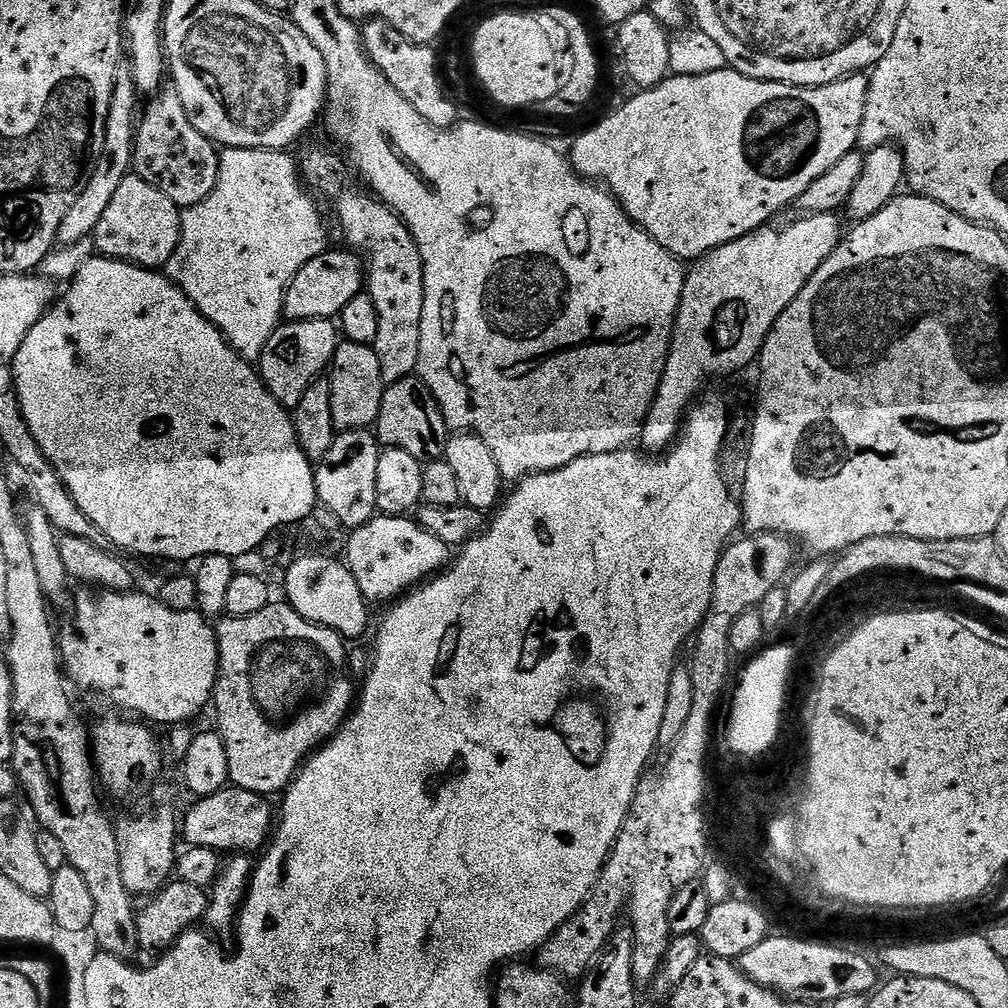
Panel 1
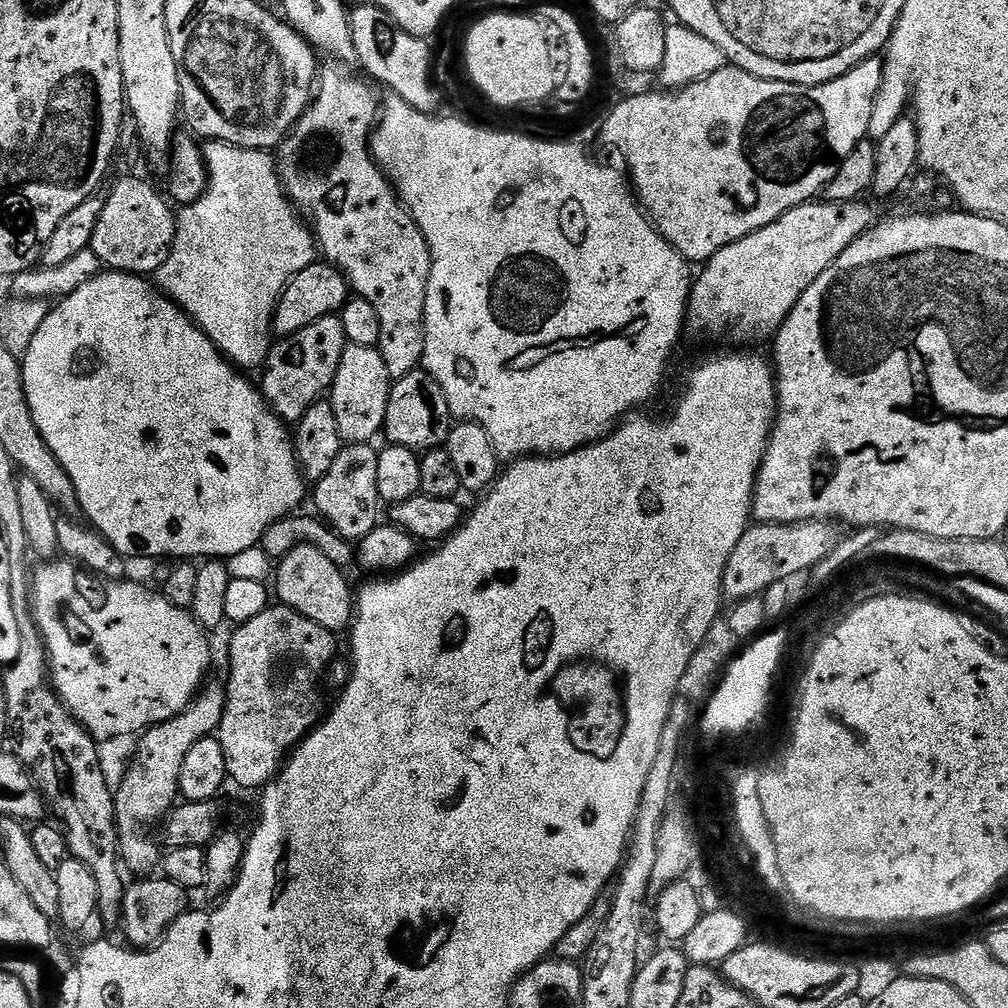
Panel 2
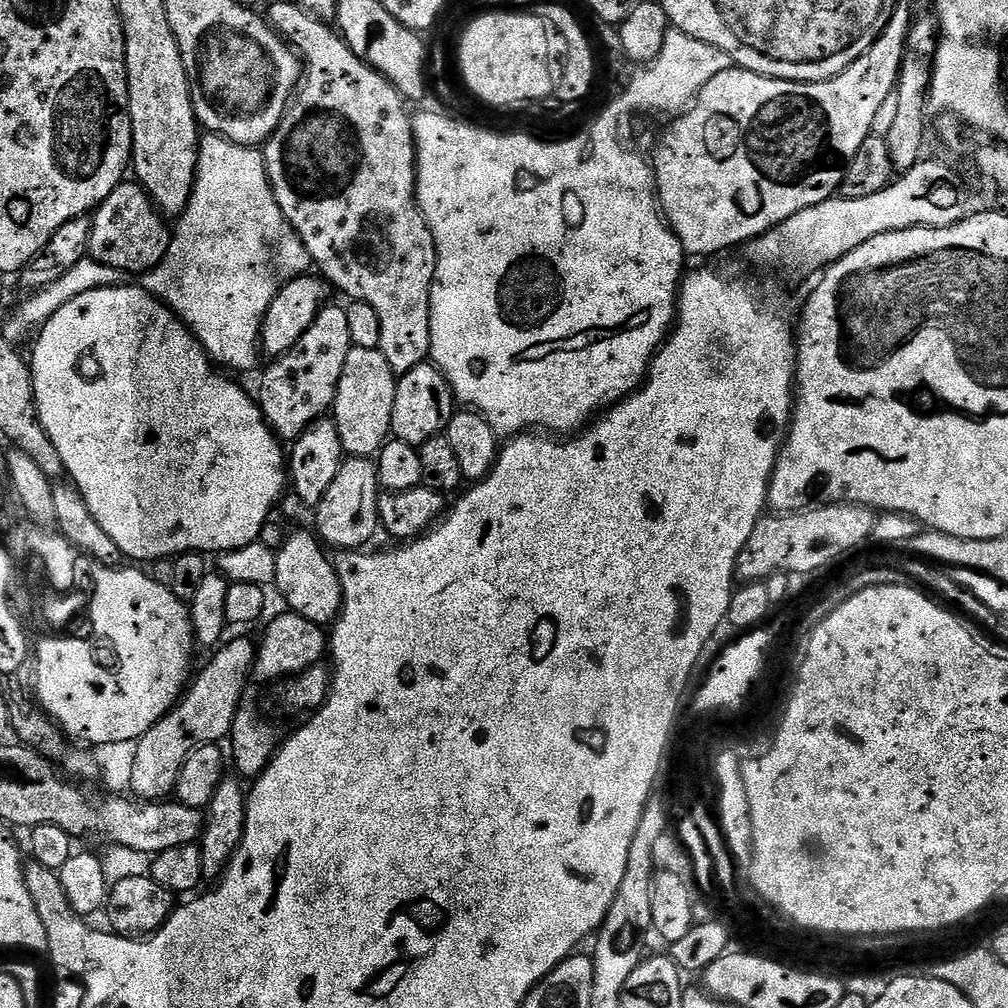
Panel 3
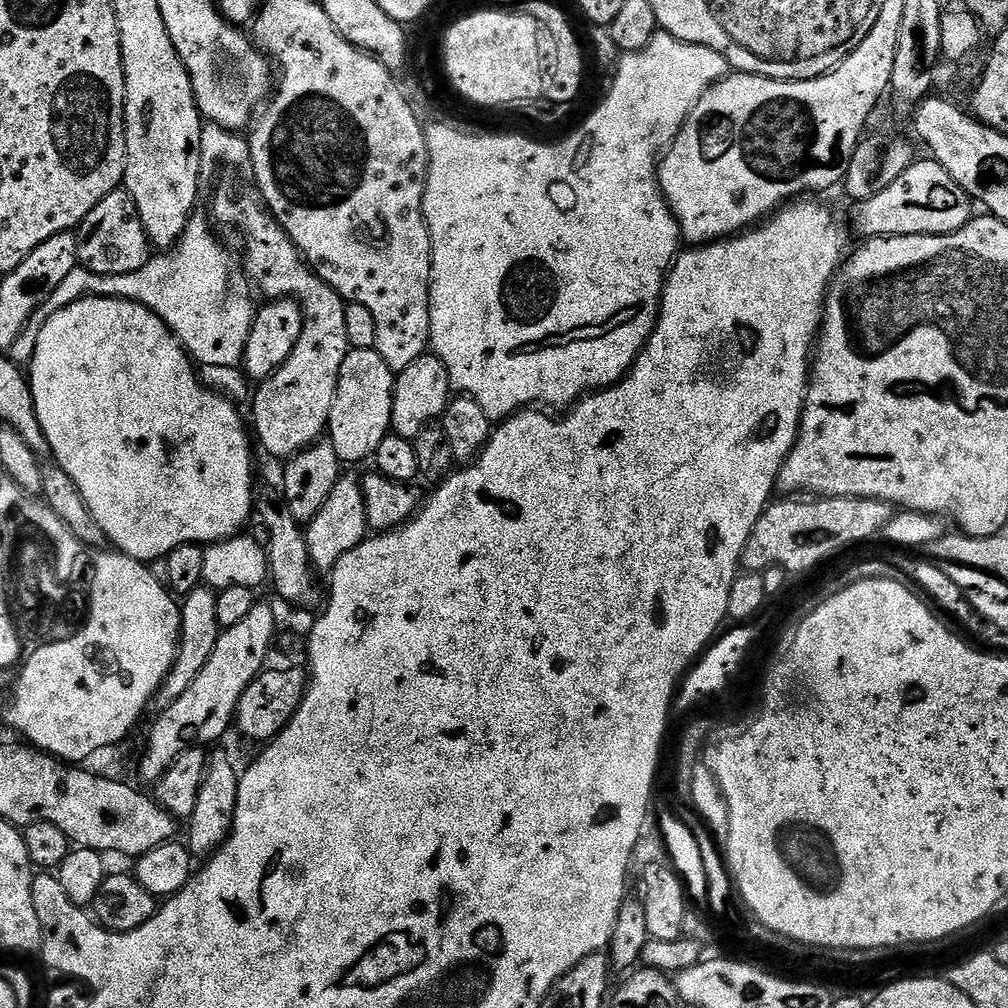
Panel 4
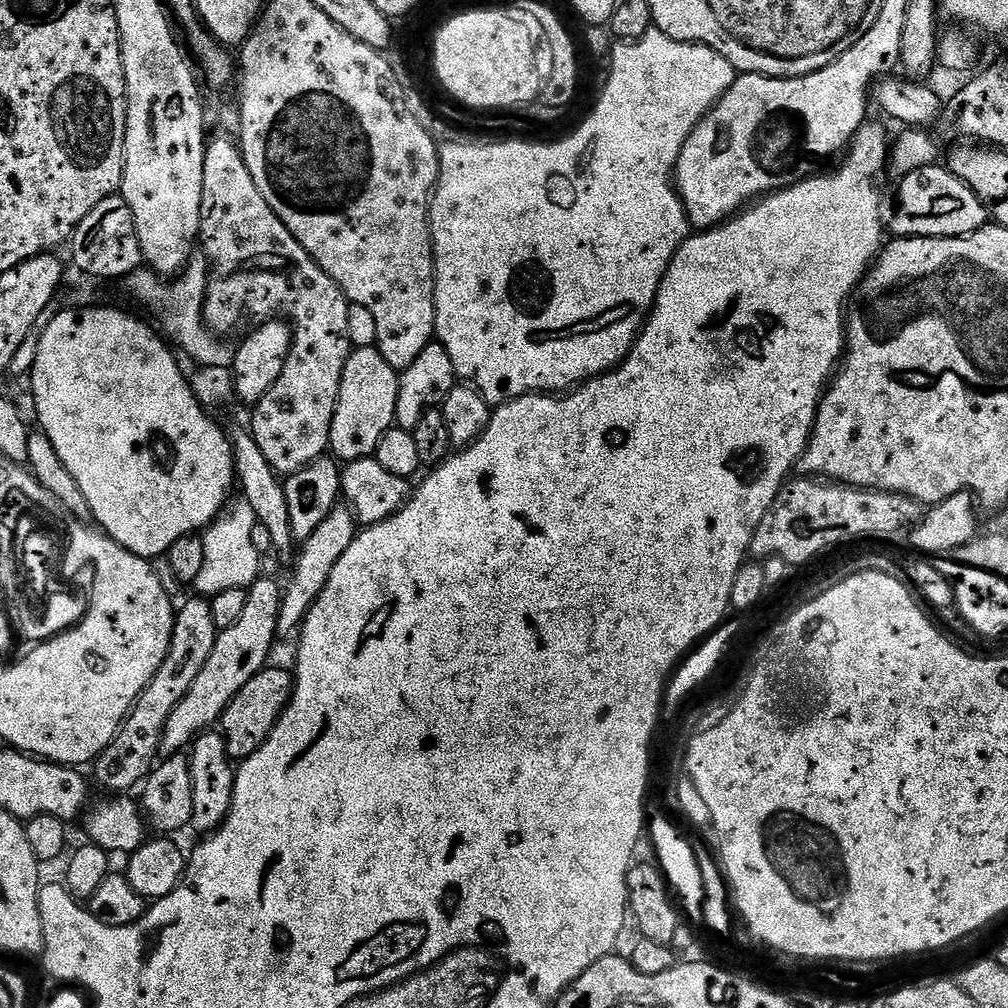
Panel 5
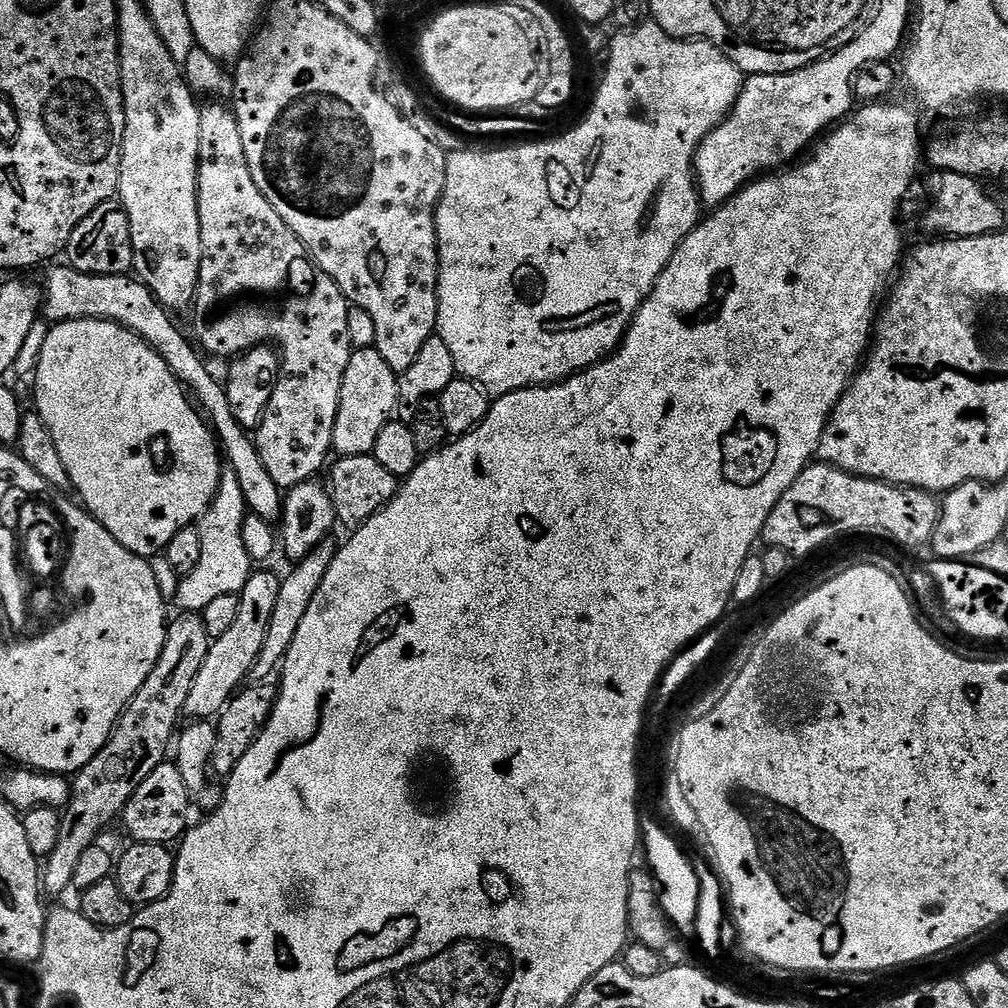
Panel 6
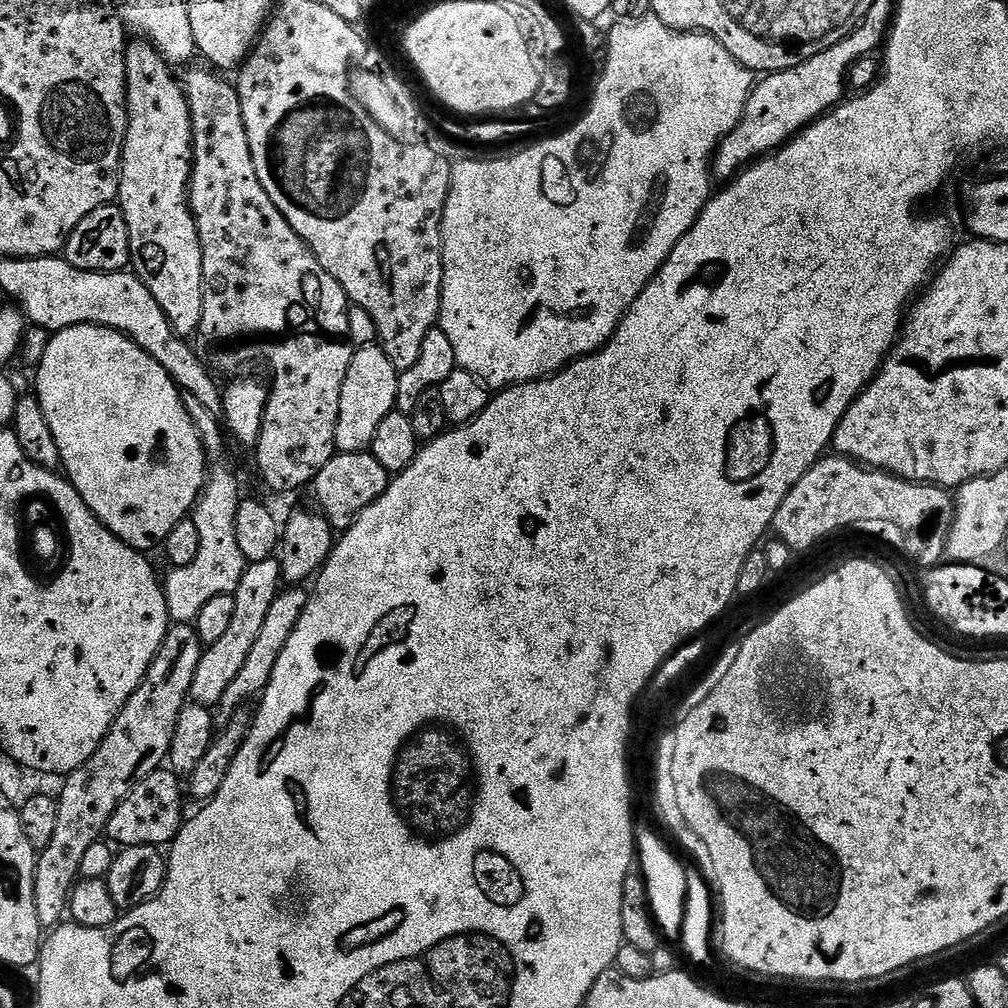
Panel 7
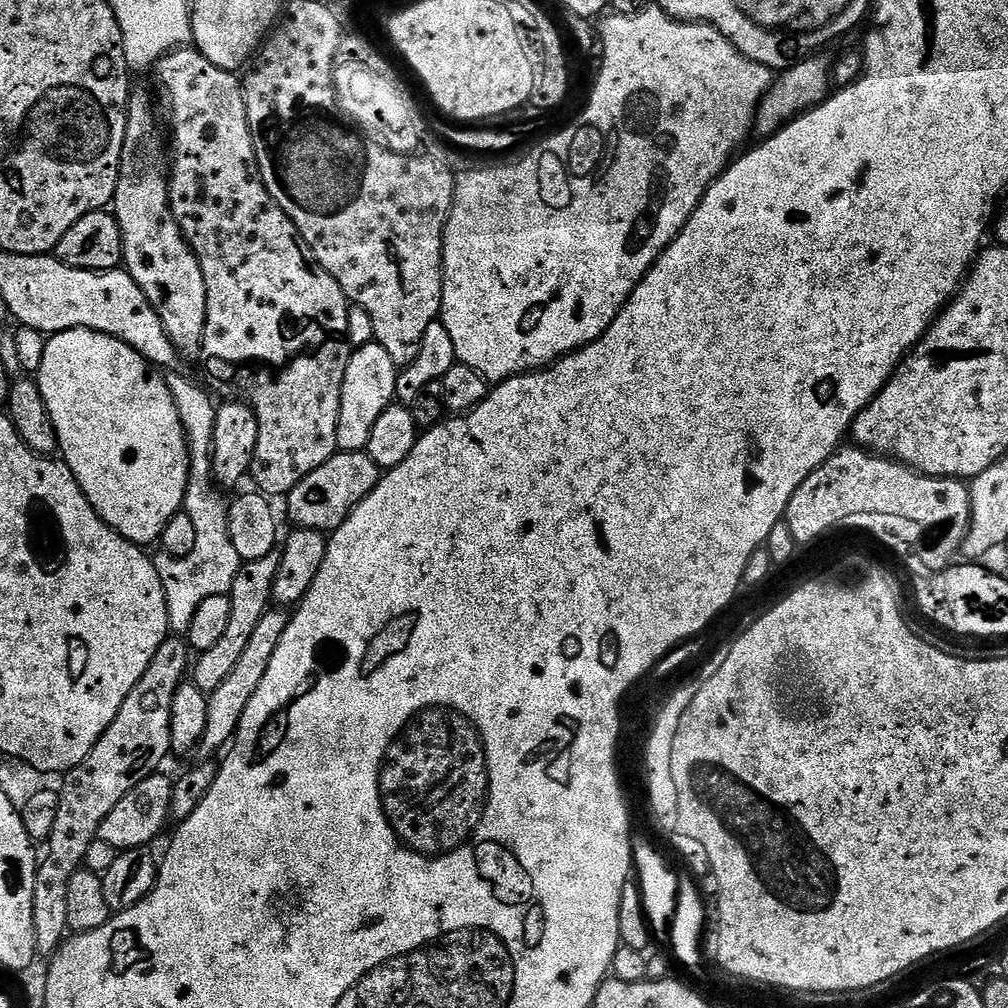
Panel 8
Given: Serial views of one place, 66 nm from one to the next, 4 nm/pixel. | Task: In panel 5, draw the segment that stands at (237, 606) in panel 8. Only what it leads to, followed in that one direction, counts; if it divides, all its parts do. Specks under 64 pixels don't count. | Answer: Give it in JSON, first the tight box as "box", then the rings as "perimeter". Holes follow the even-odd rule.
{"box":[161,578,281,754],"perimeter":[[[261,578],[247,589],[246,606],[234,626],[219,629],[216,633],[214,650],[210,650],[210,658],[206,658],[206,666],[202,666],[198,678],[194,678],[194,686],[186,690],[186,698],[174,706],[174,714],[166,722],[166,730],[162,734],[161,749],[168,754],[180,754],[191,745],[202,732],[219,725],[220,715],[230,706],[234,694],[250,682],[256,674],[269,663],[268,655],[272,652],[272,643],[278,640],[278,614],[280,613],[281,585],[272,580]]]}

